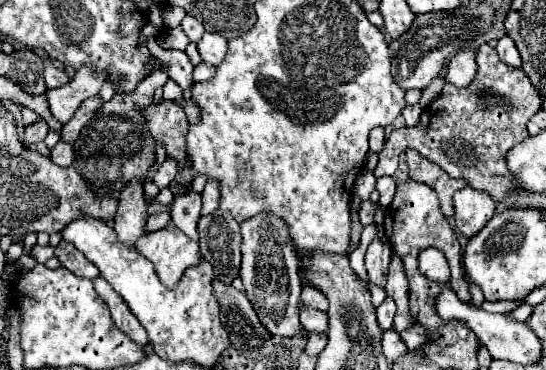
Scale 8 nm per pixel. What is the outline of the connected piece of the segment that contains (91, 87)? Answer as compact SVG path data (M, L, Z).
M82 68L82 70L76 72L74 80L68 82L66 88L60 86L60 88L48 90L46 96L48 96L48 102L50 102L52 116L60 124L66 124L86 98L96 96L100 92L104 80L106 80L104 72Z

